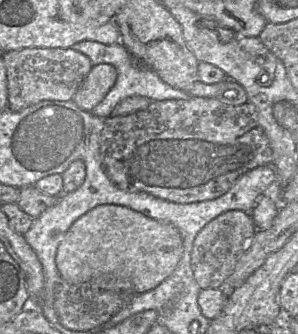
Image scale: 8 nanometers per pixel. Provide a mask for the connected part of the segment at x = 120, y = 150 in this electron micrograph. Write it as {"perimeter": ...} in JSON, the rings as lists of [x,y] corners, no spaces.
{"perimeter":[[[192,97],[188,100],[153,101],[146,109],[136,113],[108,117],[101,132],[100,151],[105,172],[118,188],[127,192],[146,192],[154,197],[177,204],[191,204],[219,198],[227,193],[243,174],[258,167],[271,166],[273,160],[272,149],[259,124],[258,113],[254,105],[246,103],[240,106],[229,106],[216,98],[202,97]]]}

